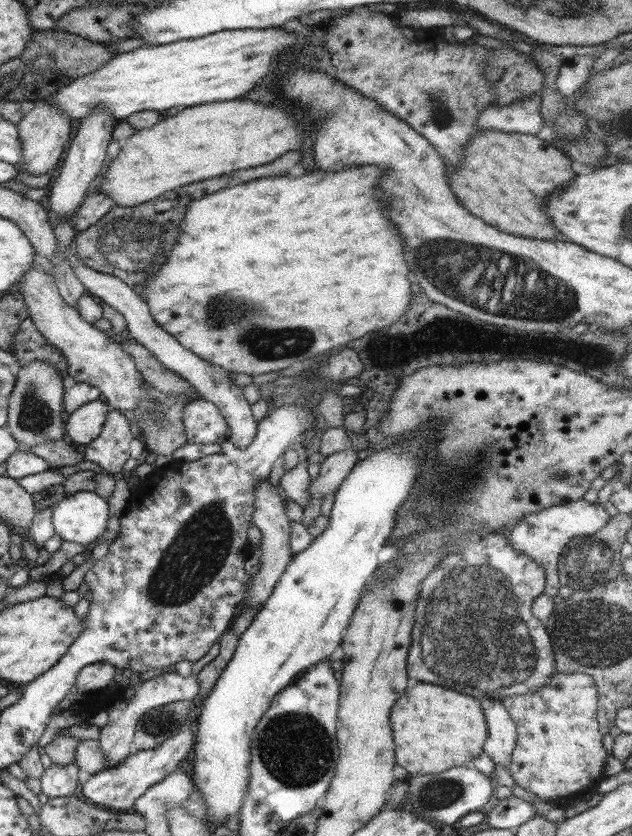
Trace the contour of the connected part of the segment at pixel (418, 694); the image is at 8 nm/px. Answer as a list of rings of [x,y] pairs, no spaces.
[[[411,683],[391,710],[395,758],[401,775],[441,774],[452,767],[470,765],[483,754],[487,722],[480,702],[435,684]]]

